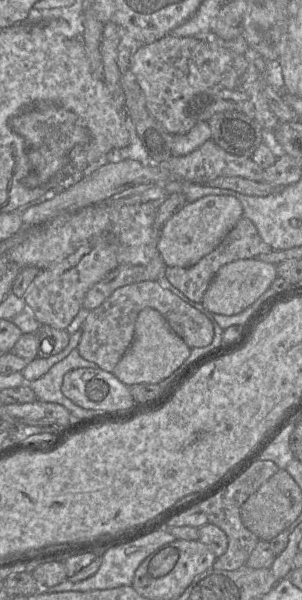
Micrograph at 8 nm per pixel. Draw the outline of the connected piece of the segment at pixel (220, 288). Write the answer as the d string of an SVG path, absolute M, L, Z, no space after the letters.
M256 258L227 263L214 276L203 296L202 304L214 314L227 316L239 314L265 293L276 277L276 265Z

